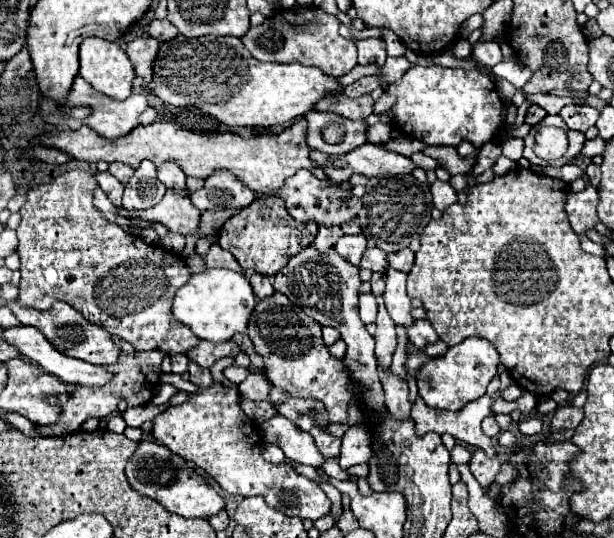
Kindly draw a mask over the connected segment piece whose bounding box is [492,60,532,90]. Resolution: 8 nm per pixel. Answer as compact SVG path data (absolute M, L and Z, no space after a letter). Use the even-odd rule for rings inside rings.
M508 60L508 62L500 62L492 68L492 72L504 80L508 80L510 84L514 84L518 90L524 88L524 84L532 78L532 70L528 70L528 66L520 64L518 60Z

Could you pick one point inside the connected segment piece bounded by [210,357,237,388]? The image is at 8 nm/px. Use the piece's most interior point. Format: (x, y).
(217, 368)

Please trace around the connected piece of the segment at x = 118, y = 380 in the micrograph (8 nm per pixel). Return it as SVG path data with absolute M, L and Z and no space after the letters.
M148 350L148 352L134 352L134 354L120 354L118 362L112 366L106 366L108 372L112 374L112 380L100 388L90 388L86 386L76 386L74 392L70 394L68 402L62 406L60 418L49 426L38 426L40 436L62 436L63 431L66 433L78 432L80 426L88 418L106 418L116 410L120 400L126 400L130 408L148 404L160 386L160 364L164 360L164 352L160 350Z

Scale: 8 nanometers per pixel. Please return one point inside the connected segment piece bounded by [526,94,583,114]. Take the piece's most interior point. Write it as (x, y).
(552, 104)

